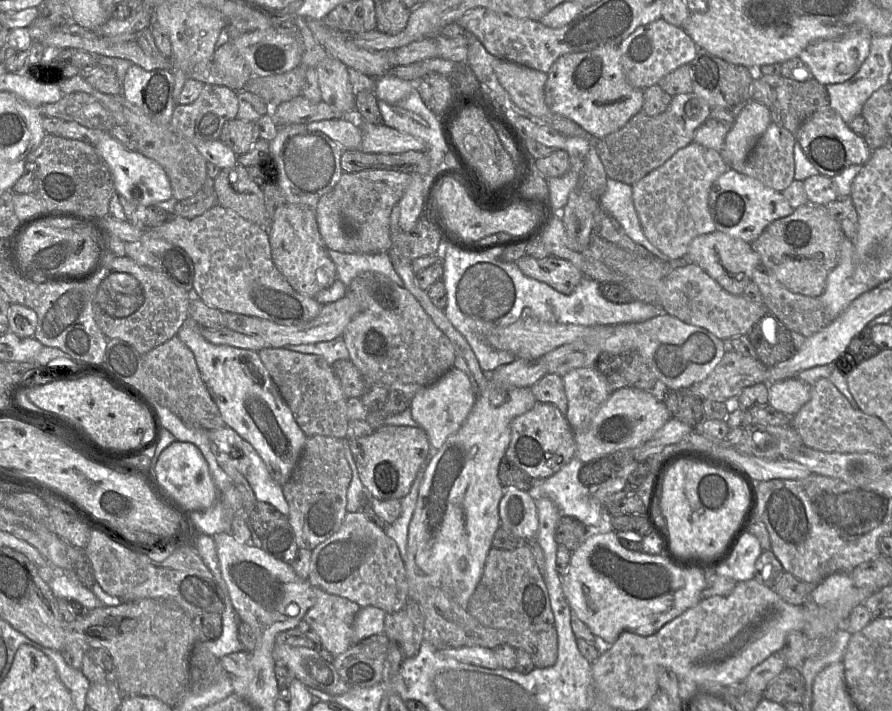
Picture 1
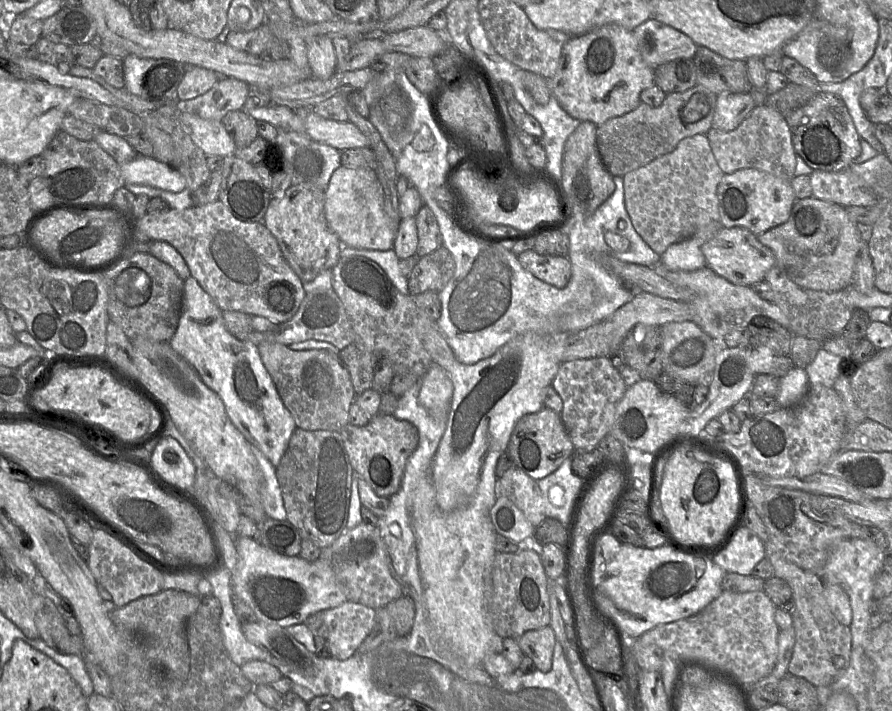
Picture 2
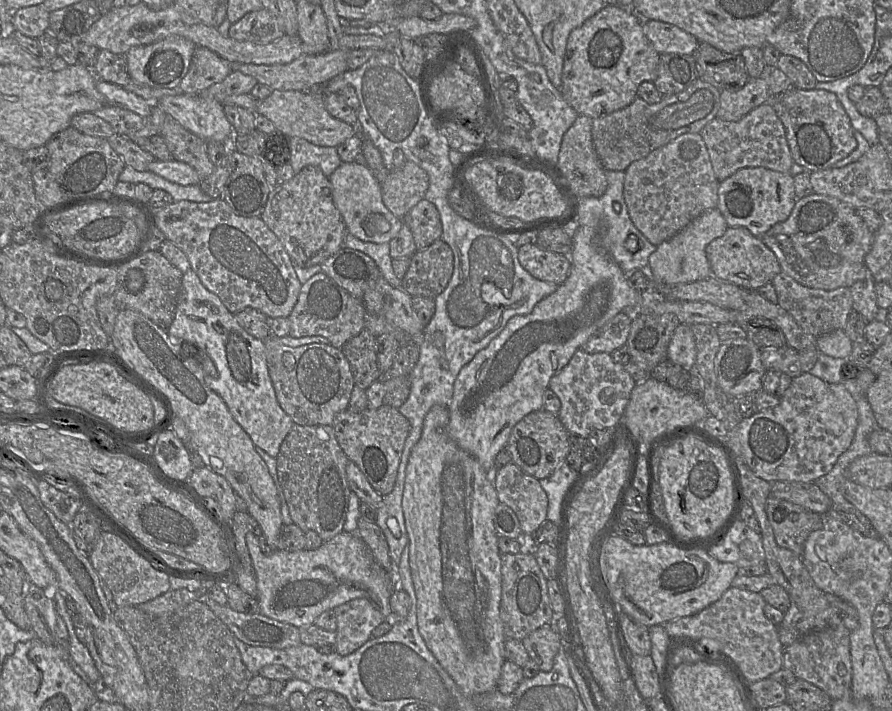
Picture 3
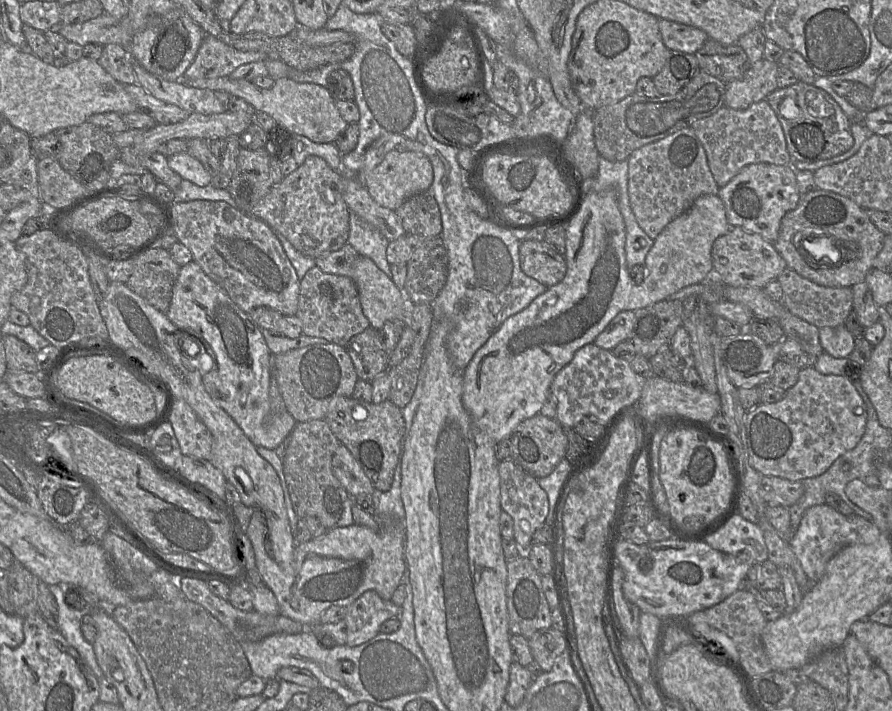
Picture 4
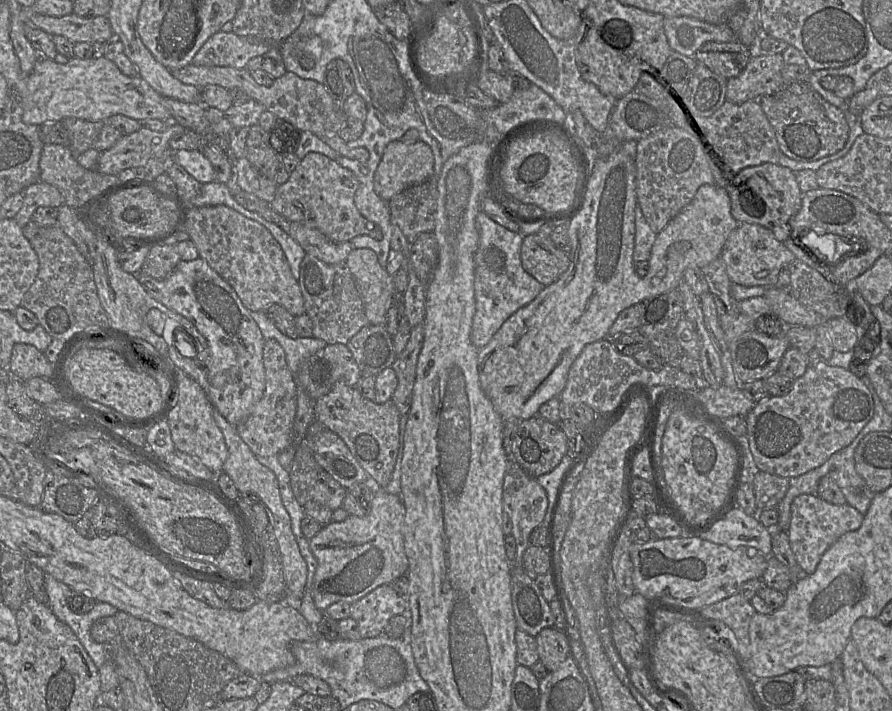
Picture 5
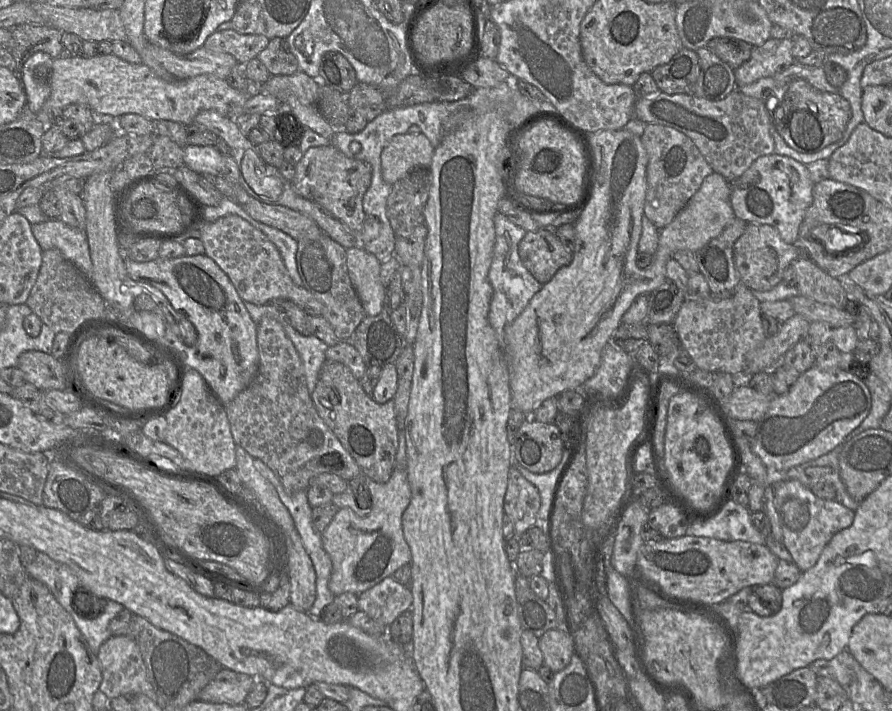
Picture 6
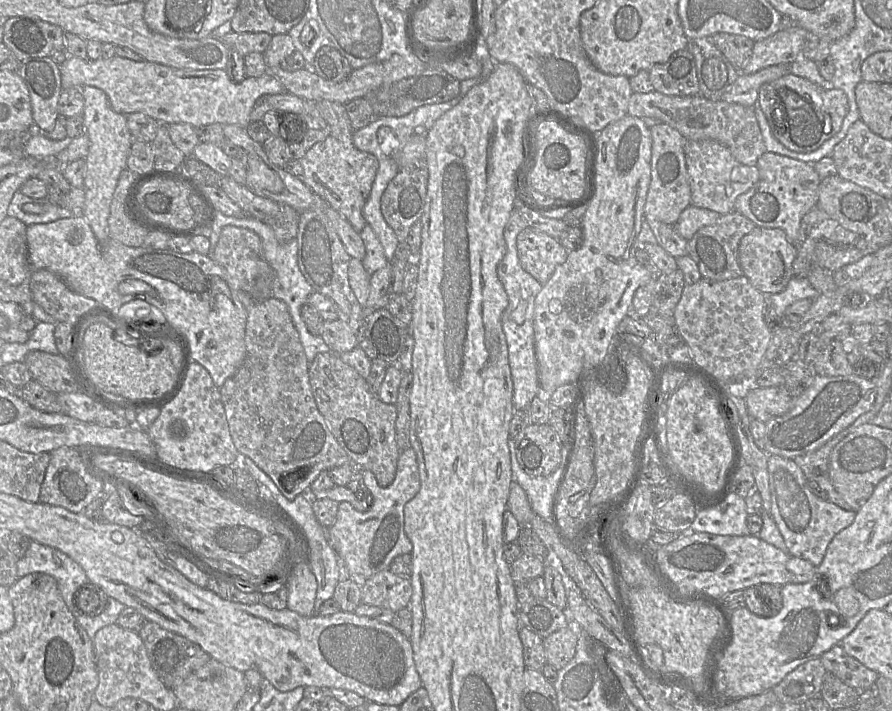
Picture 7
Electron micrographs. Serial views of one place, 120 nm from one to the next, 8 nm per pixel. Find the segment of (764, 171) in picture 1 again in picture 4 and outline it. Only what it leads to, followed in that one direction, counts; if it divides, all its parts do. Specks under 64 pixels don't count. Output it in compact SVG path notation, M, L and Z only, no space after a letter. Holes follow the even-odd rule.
M766 100L754 103L744 110L723 106L711 116L697 120L690 128L703 145L708 166L720 188L750 164L789 166L791 161L781 123Z

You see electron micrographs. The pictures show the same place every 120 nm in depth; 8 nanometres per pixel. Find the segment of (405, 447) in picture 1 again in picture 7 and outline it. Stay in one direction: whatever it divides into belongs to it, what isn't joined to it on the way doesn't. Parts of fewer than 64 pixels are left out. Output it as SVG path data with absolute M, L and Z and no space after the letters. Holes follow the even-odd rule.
M334 352L319 353L309 363L309 380L316 405L324 417L329 430L345 450L351 462L358 470L371 471L381 487L389 486L396 475L400 449L396 442L396 404L387 404L380 400L362 376L350 365L343 362Z

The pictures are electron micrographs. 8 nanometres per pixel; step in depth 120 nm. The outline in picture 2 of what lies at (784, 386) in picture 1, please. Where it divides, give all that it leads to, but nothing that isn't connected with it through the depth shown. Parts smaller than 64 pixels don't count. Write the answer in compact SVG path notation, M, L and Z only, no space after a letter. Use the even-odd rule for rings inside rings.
M793 367L779 378L775 400L779 407L793 407L804 399L809 388L809 379L804 368Z

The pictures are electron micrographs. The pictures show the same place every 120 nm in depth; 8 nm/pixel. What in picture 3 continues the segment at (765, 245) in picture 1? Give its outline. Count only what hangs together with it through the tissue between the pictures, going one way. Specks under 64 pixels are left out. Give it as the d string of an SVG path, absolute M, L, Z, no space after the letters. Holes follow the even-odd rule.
M811 194L798 199L789 217L775 224L761 237L763 243L775 254L782 272L799 284L821 290L850 288L858 279L865 265L865 256L871 250L874 232L852 206L837 198ZM820 241L829 250L837 265L822 267L816 261L810 244Z

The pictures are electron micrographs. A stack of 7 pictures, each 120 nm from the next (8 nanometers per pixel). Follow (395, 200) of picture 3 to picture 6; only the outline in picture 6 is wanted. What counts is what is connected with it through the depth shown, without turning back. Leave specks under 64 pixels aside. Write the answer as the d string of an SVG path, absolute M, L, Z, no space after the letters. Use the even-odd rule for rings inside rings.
M422 132L393 136L381 154L383 180L393 185L416 168L429 169L433 153L433 146Z

